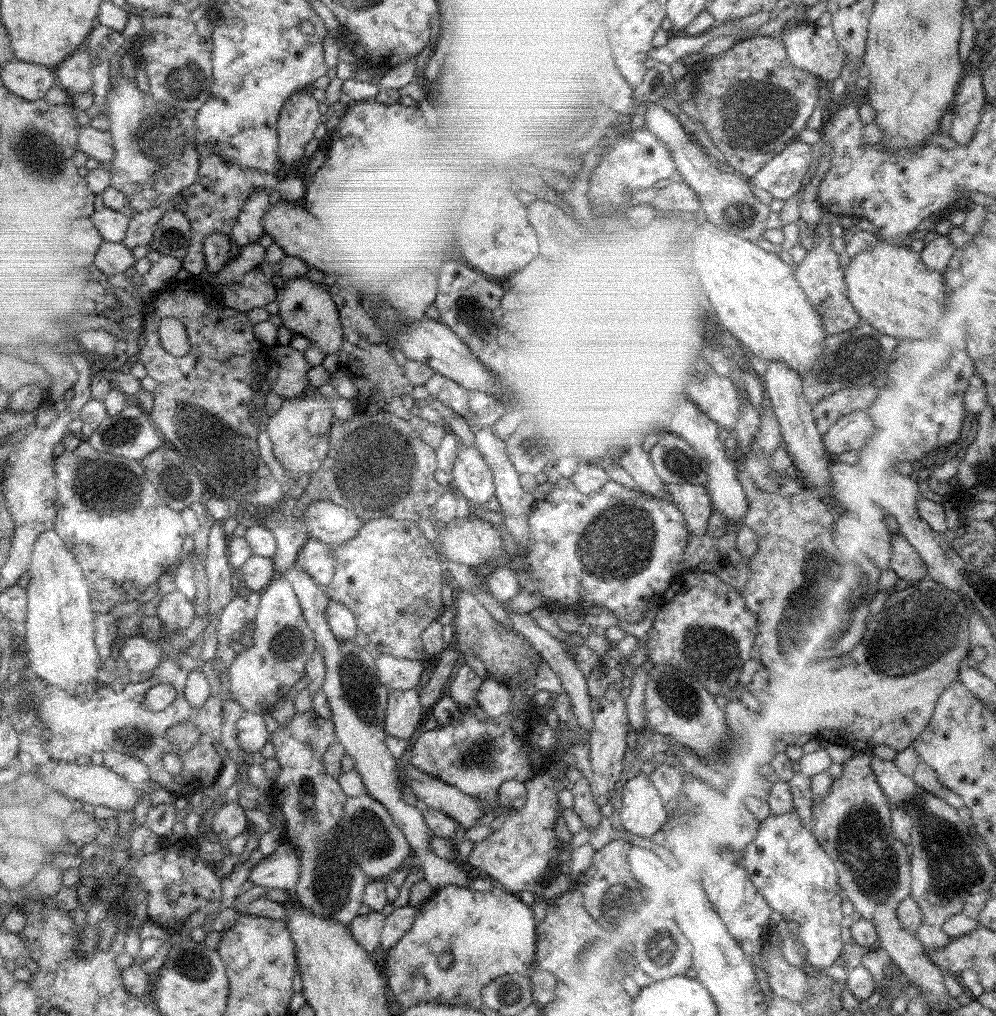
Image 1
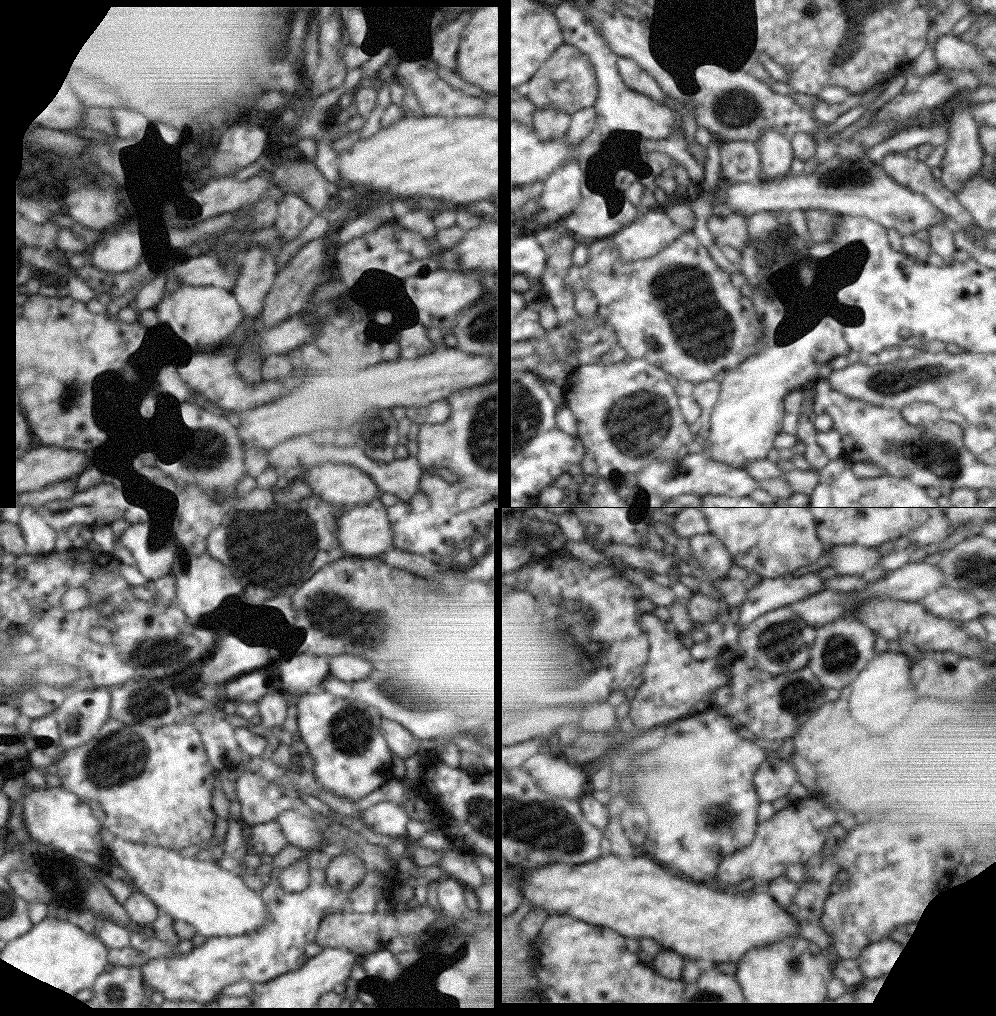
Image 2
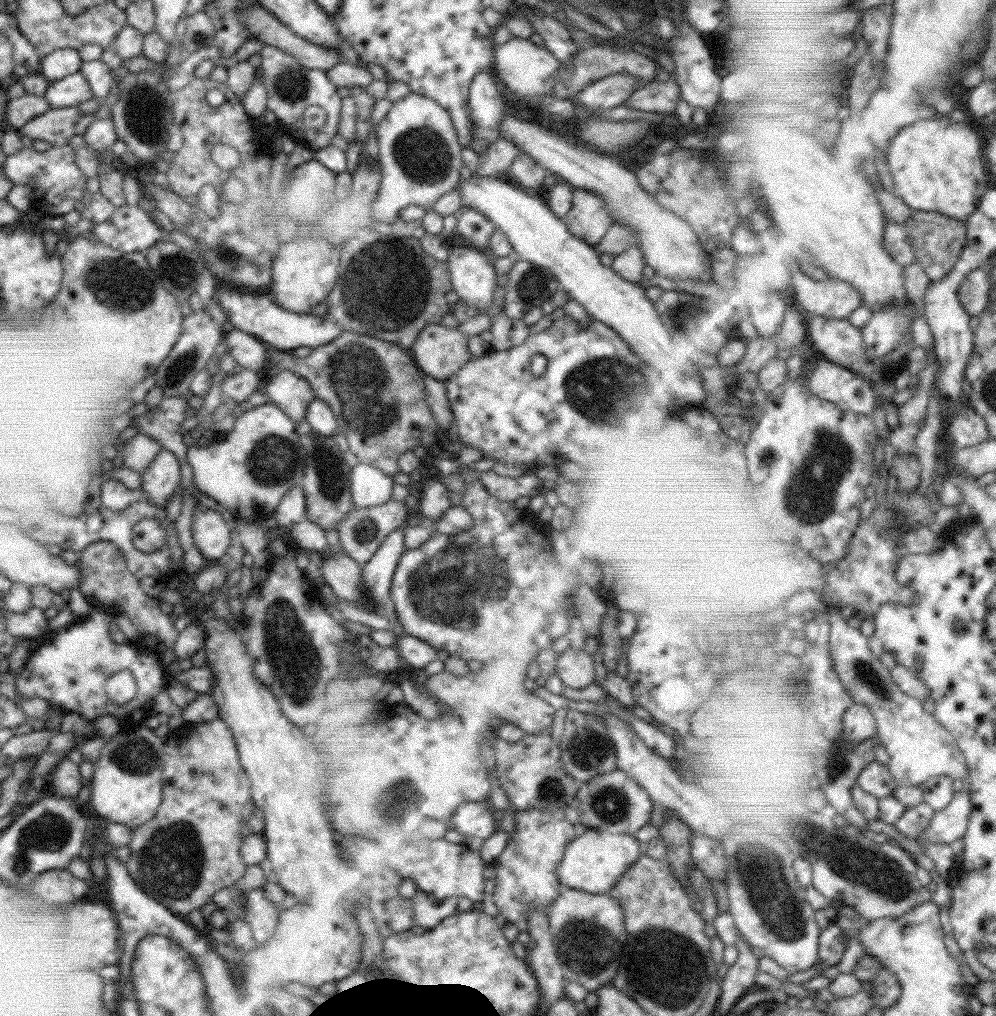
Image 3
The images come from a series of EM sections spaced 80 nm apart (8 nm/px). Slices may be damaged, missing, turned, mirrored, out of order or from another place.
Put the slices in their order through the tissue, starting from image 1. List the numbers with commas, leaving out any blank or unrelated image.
1, 2, 3

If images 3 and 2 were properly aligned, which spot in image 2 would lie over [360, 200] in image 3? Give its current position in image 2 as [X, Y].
[187, 511]

